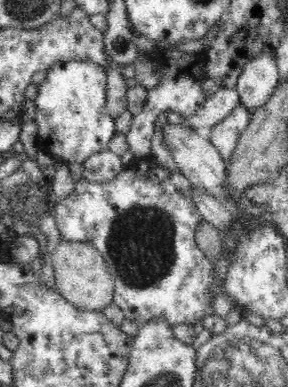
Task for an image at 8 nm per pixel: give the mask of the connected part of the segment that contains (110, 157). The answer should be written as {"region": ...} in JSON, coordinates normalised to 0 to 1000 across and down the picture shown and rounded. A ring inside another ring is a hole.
{"region":[[[378,385],[323,398],[288,424],[285,457],[330,473],[392,468],[431,439],[420,403]]]}

